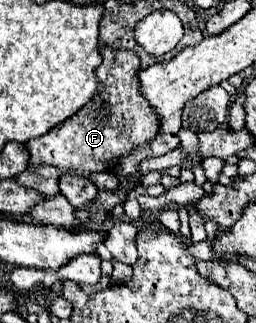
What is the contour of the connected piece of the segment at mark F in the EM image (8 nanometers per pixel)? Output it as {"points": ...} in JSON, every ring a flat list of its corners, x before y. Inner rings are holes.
{"points":[[101,46,103,64,95,70,99,78,97,98,101,102,85,104,75,118,69,118,57,124,47,134,29,140,25,146,31,154,29,168,35,164,51,164,61,172,69,174,87,174,87,172,107,172,121,154,129,154,135,146,141,146,155,138,157,134,157,116,151,106,139,94,139,56,135,50,111,50]]}

